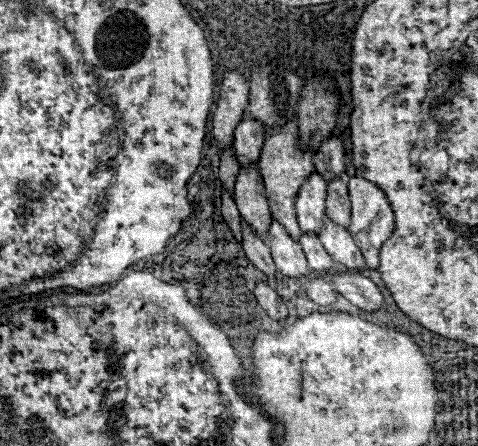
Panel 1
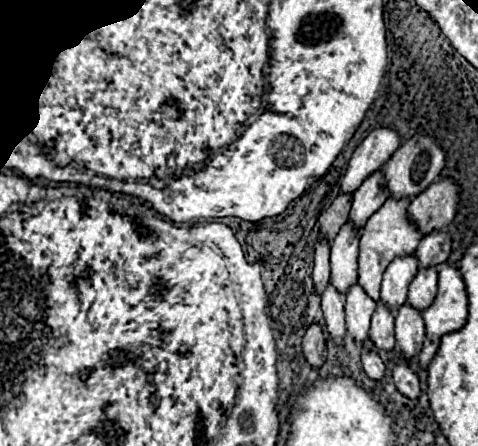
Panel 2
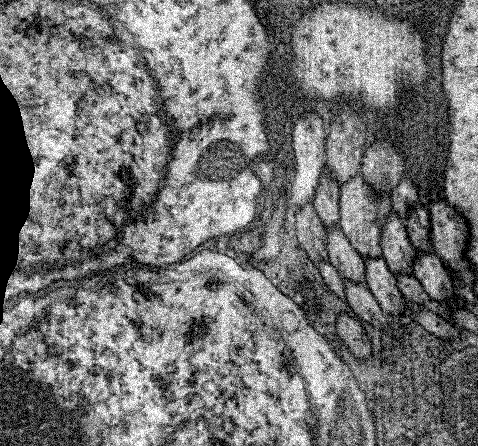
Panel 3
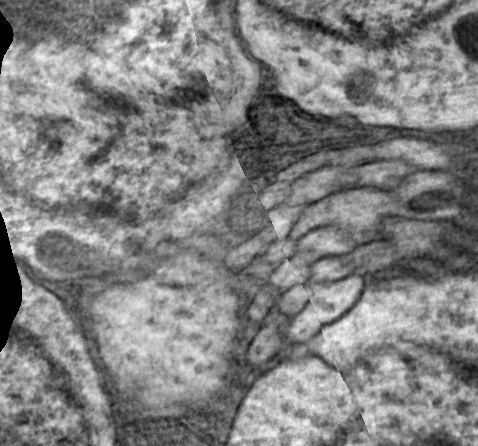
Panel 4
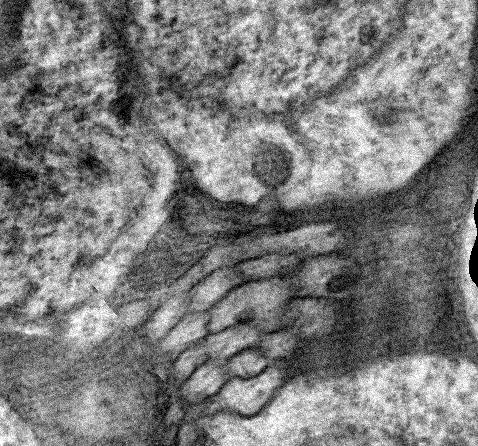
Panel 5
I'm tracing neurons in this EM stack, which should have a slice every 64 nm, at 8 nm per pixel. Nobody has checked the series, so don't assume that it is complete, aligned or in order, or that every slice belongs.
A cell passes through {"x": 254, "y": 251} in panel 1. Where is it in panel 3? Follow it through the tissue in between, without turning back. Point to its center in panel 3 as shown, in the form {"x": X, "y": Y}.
{"x": 359, "y": 295}

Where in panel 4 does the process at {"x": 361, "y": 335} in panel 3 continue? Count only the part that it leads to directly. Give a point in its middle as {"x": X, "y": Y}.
{"x": 241, "y": 256}

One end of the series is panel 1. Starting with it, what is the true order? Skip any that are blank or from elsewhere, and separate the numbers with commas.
1, 4, 2, 5, 3

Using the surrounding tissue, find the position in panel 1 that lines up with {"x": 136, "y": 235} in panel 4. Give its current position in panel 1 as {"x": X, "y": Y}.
{"x": 249, "y": 417}

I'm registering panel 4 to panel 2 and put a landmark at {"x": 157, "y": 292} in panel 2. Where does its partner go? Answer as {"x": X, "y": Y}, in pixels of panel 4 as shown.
{"x": 192, "y": 98}

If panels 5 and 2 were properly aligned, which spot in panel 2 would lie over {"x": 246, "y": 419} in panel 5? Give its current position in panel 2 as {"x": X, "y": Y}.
{"x": 465, "y": 329}

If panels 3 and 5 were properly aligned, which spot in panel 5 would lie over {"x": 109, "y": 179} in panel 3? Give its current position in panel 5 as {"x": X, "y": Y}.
{"x": 232, "y": 53}

